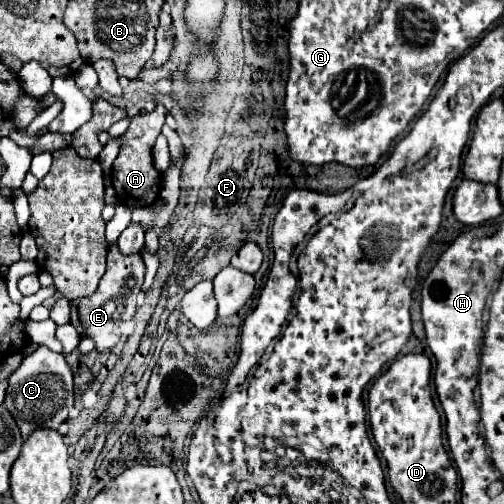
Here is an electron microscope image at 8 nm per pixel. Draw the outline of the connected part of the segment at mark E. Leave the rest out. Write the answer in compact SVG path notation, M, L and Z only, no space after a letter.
M114 242L108 250L108 268L102 276L98 290L92 296L76 298L70 302L72 320L70 324L78 330L80 338L90 338L96 344L98 352L112 350L120 340L122 322L130 320L136 314L136 296L144 284L144 260L140 254L122 254L118 244Z

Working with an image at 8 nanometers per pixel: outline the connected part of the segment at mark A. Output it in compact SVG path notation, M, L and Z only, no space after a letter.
M156 104L152 112L140 112L138 116L134 116L128 130L122 136L118 136L120 152L112 168L112 186L118 194L118 202L124 206L130 206L130 208L150 206L158 198L160 174L152 164L152 146L164 126L164 118L166 118L166 108L162 104Z

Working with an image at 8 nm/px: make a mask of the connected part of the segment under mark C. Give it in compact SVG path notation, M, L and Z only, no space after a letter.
M40 344L32 354L26 354L22 364L10 374L4 406L14 416L22 438L28 438L36 428L58 428L74 406L74 374L66 358Z

